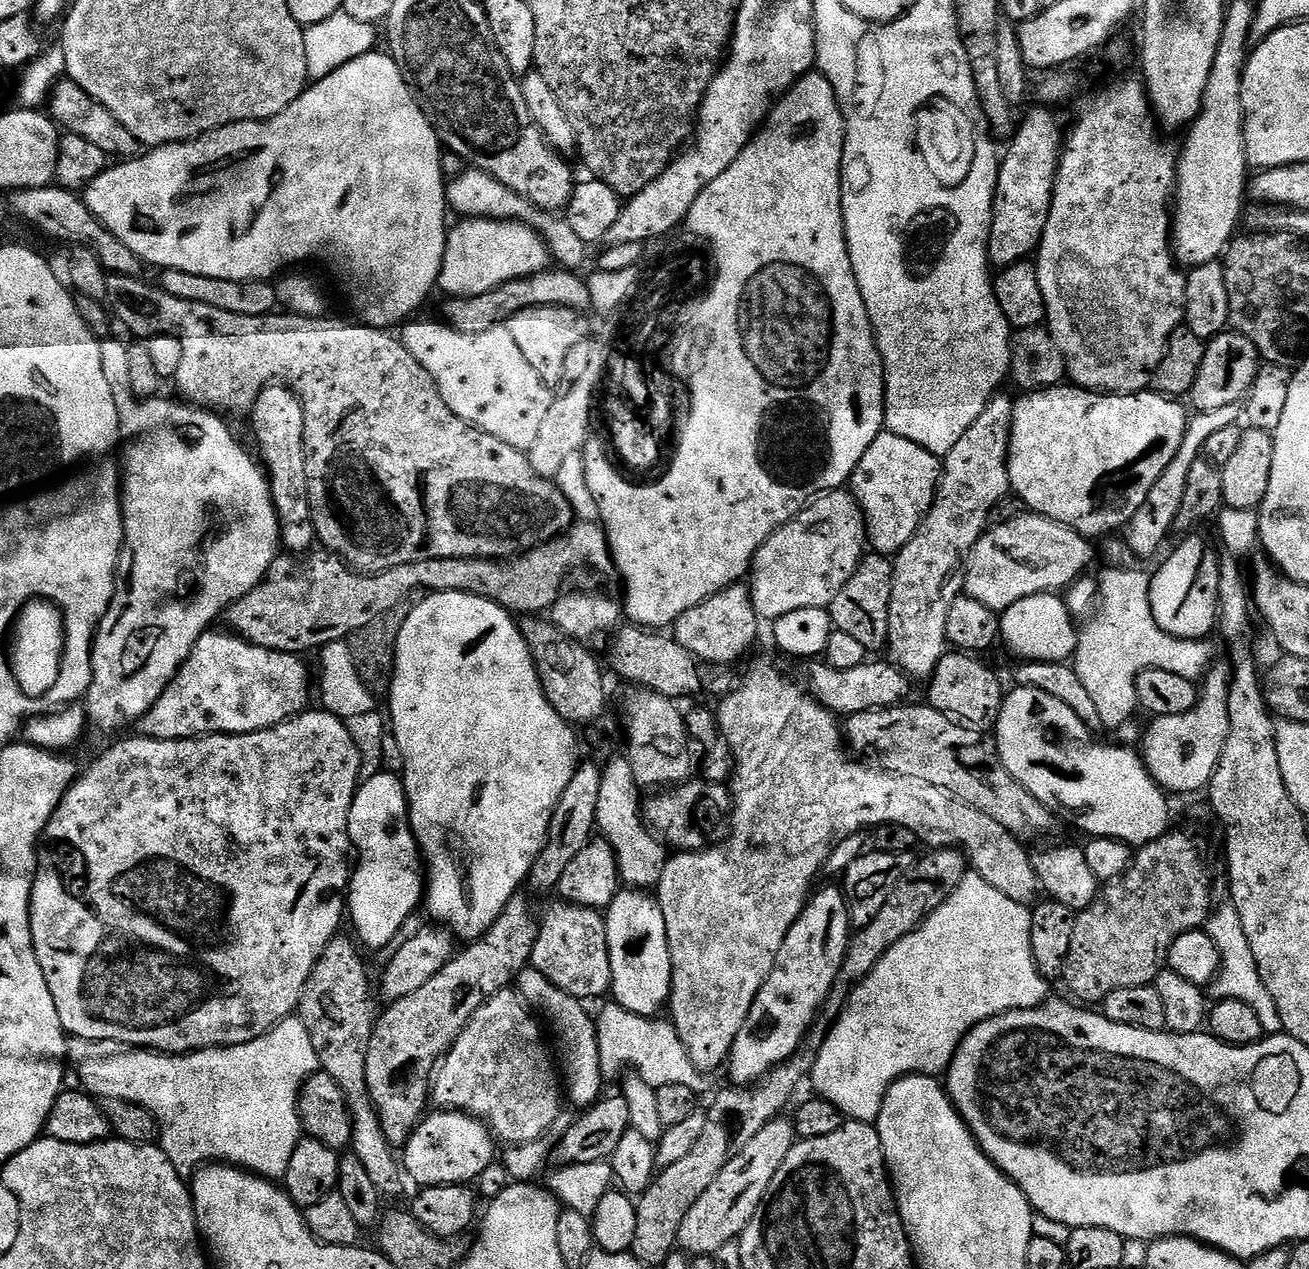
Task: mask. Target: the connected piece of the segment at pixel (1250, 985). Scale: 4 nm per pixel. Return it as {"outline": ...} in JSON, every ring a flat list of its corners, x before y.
{"outline":[[1225,902,1217,907,1209,916,1206,930,1210,938,1214,938,1214,946,1218,946,1220,955,1220,973,1210,985,1210,992,1216,1000,1237,1000,1246,1002,1254,1014,1258,1014,1258,1022,1262,1022,1265,1034,1280,1034,1284,1032,1282,1017,1278,1014,1278,1006,1274,1006,1274,998,1266,990,1262,978,1258,974,1258,962,1254,962,1254,954,1250,950,1250,942,1242,930,1242,918,1236,905]]}

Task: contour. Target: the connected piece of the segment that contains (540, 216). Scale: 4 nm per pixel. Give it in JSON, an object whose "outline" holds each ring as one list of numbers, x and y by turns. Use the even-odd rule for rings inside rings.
{"outline":[[469,167,468,172,464,172,457,178,456,184,449,183,448,189,448,207,453,213,456,212,463,218,483,218,486,220,514,220,523,222,529,228,540,233,545,244,548,245,548,251,553,257,558,259,559,267,565,270,580,270,584,264,584,252,586,246,574,230,570,230,567,219,553,214,551,211,541,211,535,205,525,200,518,193,512,192,503,185,498,178,492,177,486,172,482,172,476,167]]}

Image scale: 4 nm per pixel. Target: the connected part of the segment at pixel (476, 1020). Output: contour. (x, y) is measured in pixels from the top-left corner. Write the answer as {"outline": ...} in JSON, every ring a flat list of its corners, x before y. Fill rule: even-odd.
{"outline":[[503,988,473,1014,452,1049,439,1061,430,1081,430,1096,441,1109,467,1112,484,1121,497,1141,511,1146,533,1143,549,1130,562,1111,562,1076,553,1053,544,1045,545,1029,519,991]]}

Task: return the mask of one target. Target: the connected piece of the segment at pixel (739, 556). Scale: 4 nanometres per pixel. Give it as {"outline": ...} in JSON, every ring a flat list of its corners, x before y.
{"outline":[[813,70,807,76,801,76,795,86,781,96,776,102,775,108,768,113,766,123,752,137,750,143,744,147,742,154,738,154,738,158,733,164,727,168,722,174,718,174,718,178,714,178,714,182,710,182,710,186,706,186,706,190,702,190,702,194,698,194,698,198,694,202,694,206,690,206,690,214,686,221,686,228,696,228,692,234,693,237,699,238,708,244,716,240,716,252,720,256,720,284,716,284,716,292,712,291,712,296,708,295,708,300,704,300,704,304,700,304,700,308,696,308,696,312,692,312,692,320,687,320,684,327,684,344,679,344,678,367,680,372,684,372,684,376,688,376,688,380,692,380,692,392,696,392,696,412,692,412,692,424,684,424,685,432,680,432,680,436,684,436,684,448,674,446,675,440,680,440,680,436,673,434,671,430,658,430,658,470,660,472,638,472,638,478,620,478,620,472,616,472,616,464,604,464,604,456,596,451,594,446,587,441,582,449,582,457,584,456,584,480,588,483,588,492,596,499,596,504,600,507,599,523,604,525,608,532,608,547,612,550,612,556,616,559,616,571,622,577,624,575,624,588,628,591,628,604,626,600,626,616,628,616,633,625,639,626,645,630,664,630,675,624,677,618,682,614,686,614,686,610,694,610,694,606,698,606,708,596,713,596,728,588,731,584,741,583,749,575,752,560,756,556,756,551,770,539,771,536,778,531,786,522,790,522,798,515,800,509,809,503,813,498,825,493,835,492,843,489,845,485,851,481,854,470,858,466,858,462,862,462,862,454,866,454,866,450,870,450,870,442,874,442,874,438,878,438,878,434,885,431,884,426,884,359,880,356,880,351,876,345,876,334,872,331,872,323,870,322,870,314,866,314,866,302,862,302,862,290,858,290,858,282,854,278,854,266,850,262,850,254,848,253,848,239,846,238,846,230,844,229,844,215,842,214,842,198,840,197,840,163,842,162,842,154,844,153,844,115,840,109,838,98,834,94,834,90,830,86,830,82,825,76,820,75,819,71]]}

